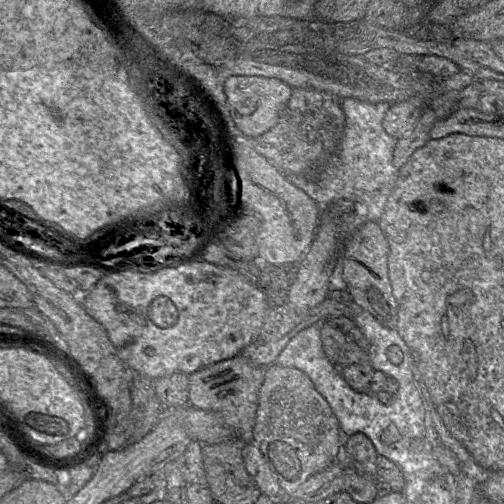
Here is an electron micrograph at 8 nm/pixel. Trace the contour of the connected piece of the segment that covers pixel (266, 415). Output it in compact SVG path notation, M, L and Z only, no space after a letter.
M272 364L265 369L259 392L253 440L281 487L281 496L293 496L313 474L335 462L343 434L330 405L302 371Z

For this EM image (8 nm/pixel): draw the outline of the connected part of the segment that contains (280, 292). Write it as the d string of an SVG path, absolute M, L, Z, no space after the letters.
M298 264L261 266L256 285L263 292L268 307L279 307L288 303L289 290L297 273Z

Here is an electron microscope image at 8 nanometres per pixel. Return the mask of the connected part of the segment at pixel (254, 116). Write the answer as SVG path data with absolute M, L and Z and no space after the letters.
M245 75L228 77L223 87L233 121L249 137L264 134L278 122L293 90L288 84L276 78Z

